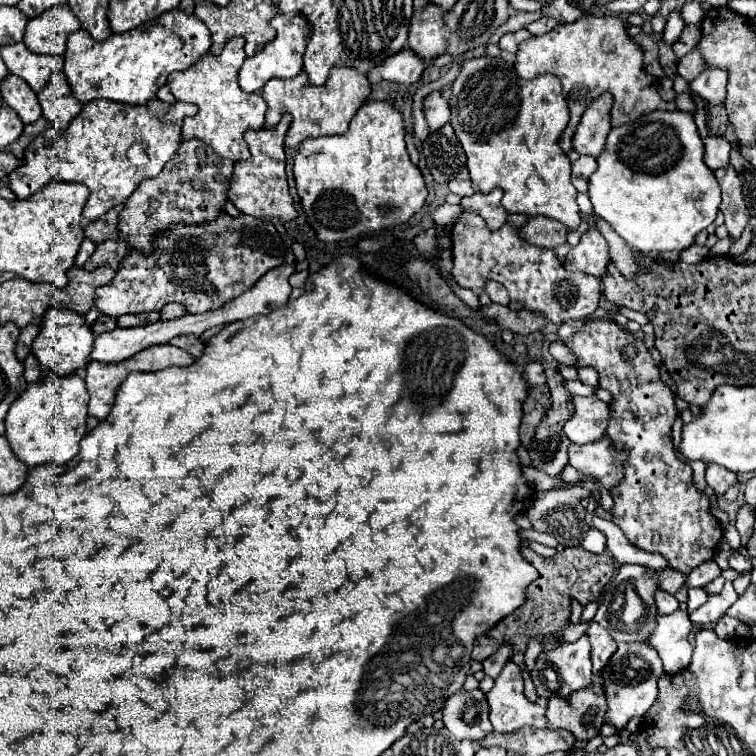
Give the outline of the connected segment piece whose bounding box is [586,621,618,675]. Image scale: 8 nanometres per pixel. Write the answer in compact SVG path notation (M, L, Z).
M596 621L590 623L586 635L590 637L592 643L592 663L594 663L594 675L600 675L602 669L606 667L606 663L610 661L610 657L616 651L616 641L610 637L610 633L600 627Z

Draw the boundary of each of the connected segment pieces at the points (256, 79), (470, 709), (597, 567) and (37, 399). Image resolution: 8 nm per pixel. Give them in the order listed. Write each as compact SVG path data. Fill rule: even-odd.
M276 15L272 19L272 27L276 29L276 39L270 41L260 53L246 57L240 69L240 89L246 93L260 91L270 79L292 79L302 71L302 55L310 41L310 23L302 15Z
M480 689L454 693L446 701L442 713L446 729L460 741L462 739L480 741L494 731L488 719L488 703Z
M528 547L522 549L522 555L526 555L526 559L540 571L540 575L528 587L526 603L522 607L518 607L518 611L514 611L510 617L502 619L502 623L498 623L498 627L494 627L494 631L482 635L476 641L474 651L472 651L474 661L484 661L486 657L490 657L490 649L498 649L502 643L512 645L512 655L524 653L528 641L534 637L542 639L542 653L550 651L560 641L554 635L568 625L568 619L572 613L572 609L570 609L572 599L580 601L580 605L584 607L586 603L596 599L596 593L602 593L608 579L616 571L614 559L608 553L594 555L594 553L584 551L582 547L568 547L562 553L554 555L552 559L546 559Z
M42 369L40 379L30 383L28 389L10 405L10 411L4 419L6 439L14 455L30 467L44 463L66 465L78 455L80 441L86 435L86 419L88 391L84 379L76 375L60 377L50 369Z

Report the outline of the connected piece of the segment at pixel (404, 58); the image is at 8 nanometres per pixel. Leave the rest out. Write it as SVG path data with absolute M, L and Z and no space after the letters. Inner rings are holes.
M404 47L402 51L398 51L398 55L394 55L394 59L386 59L386 63L378 67L378 71L386 81L408 83L408 85L416 83L422 77L424 69L426 63L410 47Z

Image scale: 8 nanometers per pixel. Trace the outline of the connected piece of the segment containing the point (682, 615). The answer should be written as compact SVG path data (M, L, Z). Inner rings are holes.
M674 611L670 615L660 615L654 633L650 635L650 645L658 651L664 661L666 673L678 673L690 665L692 645L688 635L694 633L694 623L688 611Z

